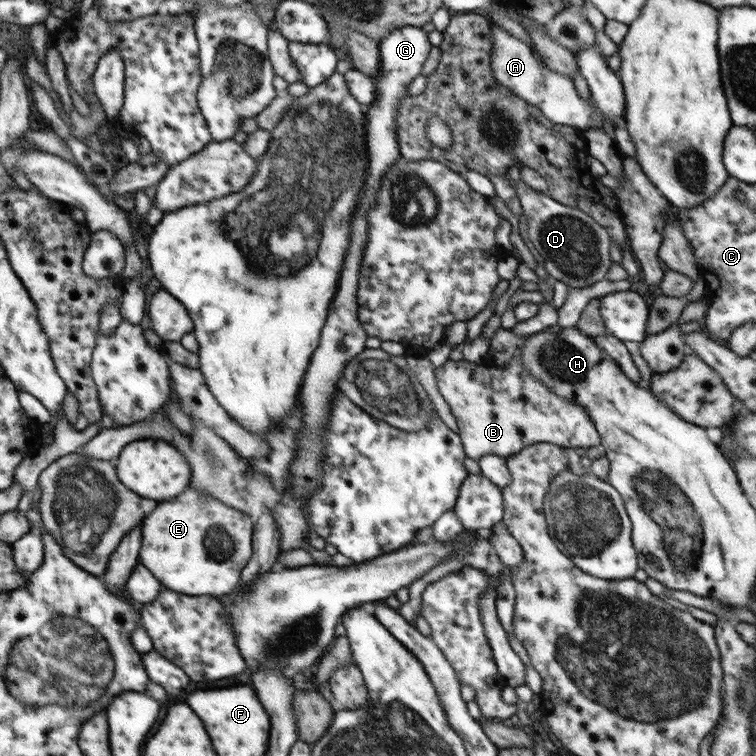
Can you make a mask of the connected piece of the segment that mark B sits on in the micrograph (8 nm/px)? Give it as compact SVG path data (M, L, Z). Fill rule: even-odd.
M520 348L514 353L510 365L504 370L485 363L478 364L466 360L454 362L449 359L443 366L434 370L434 376L438 382L438 392L448 403L450 412L456 418L458 434L468 458L478 461L486 454L494 454L506 459L534 443L584 449L601 444L600 435L586 409L558 397L546 385L530 375L528 370L523 368Z

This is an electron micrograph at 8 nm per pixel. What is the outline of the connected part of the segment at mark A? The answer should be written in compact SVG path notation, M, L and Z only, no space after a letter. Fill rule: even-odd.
M491 23L493 50L491 51L491 67L495 79L504 88L510 89L521 99L538 107L545 118L556 125L577 127L586 130L593 126L592 107L590 101L584 101L578 95L574 81L568 76L550 70L533 55L531 48L519 38Z

